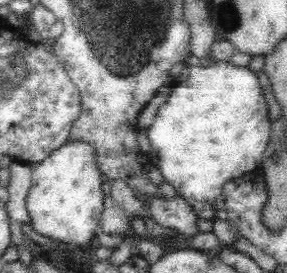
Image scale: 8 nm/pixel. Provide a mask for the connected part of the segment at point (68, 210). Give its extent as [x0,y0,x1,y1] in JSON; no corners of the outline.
[25,141,104,245]

